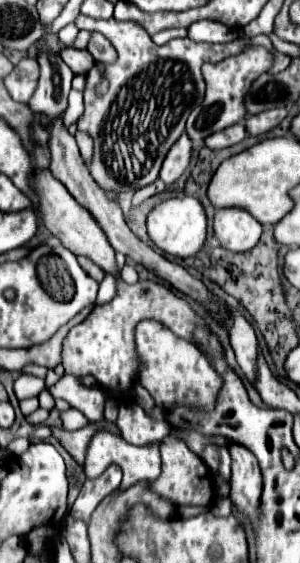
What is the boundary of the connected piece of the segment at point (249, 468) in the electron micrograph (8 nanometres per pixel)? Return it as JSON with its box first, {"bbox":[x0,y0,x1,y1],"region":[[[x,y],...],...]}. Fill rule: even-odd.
{"bbox":[228,442,262,516],"region":[[[238,442],[228,444],[232,456],[232,478],[230,478],[230,496],[238,510],[246,516],[258,516],[258,502],[262,494],[262,474],[256,456]]]}

